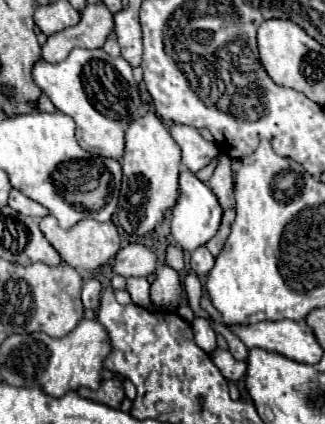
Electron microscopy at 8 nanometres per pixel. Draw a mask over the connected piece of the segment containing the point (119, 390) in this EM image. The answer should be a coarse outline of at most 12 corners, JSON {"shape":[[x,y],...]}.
{"shape":[[104,380],[98,390],[80,388],[82,398],[120,408],[124,388],[120,380]]}

